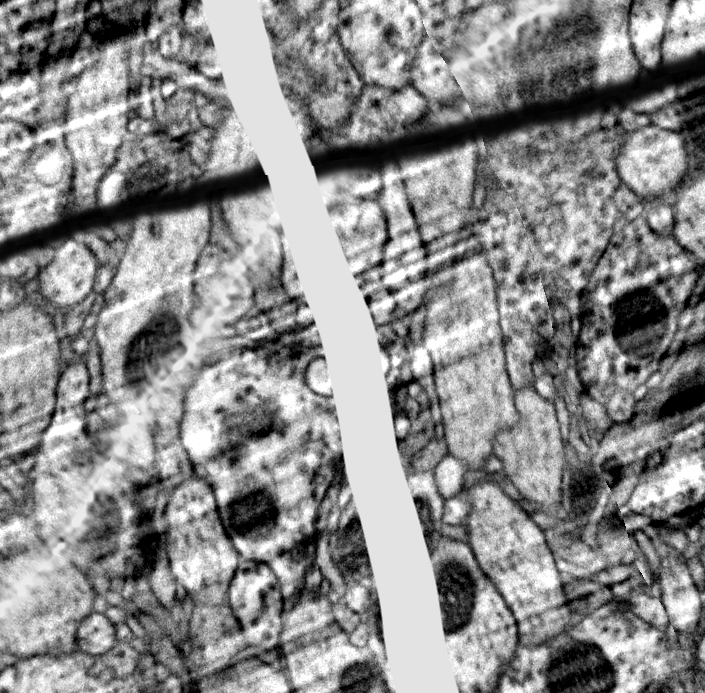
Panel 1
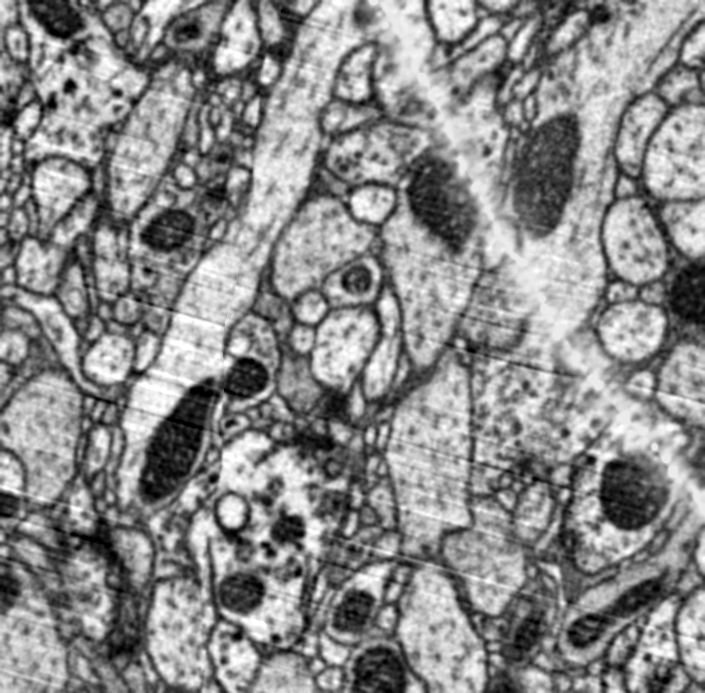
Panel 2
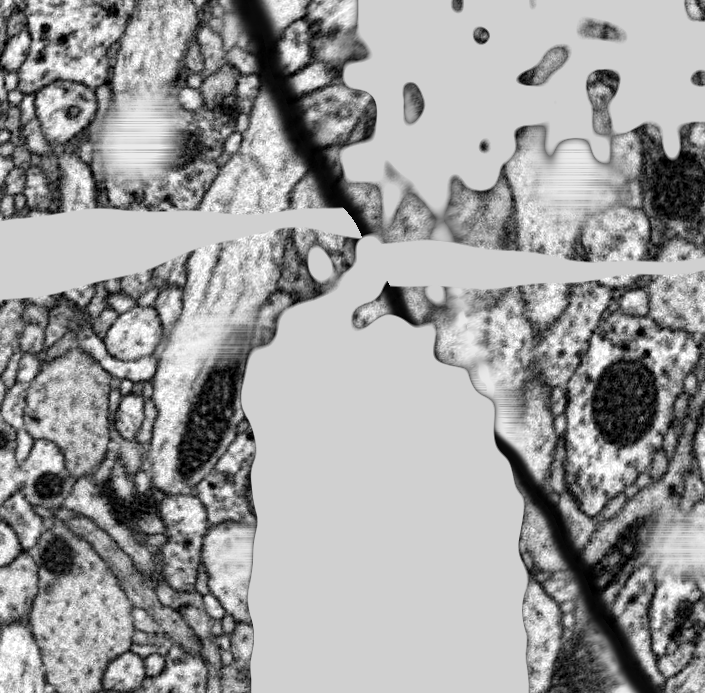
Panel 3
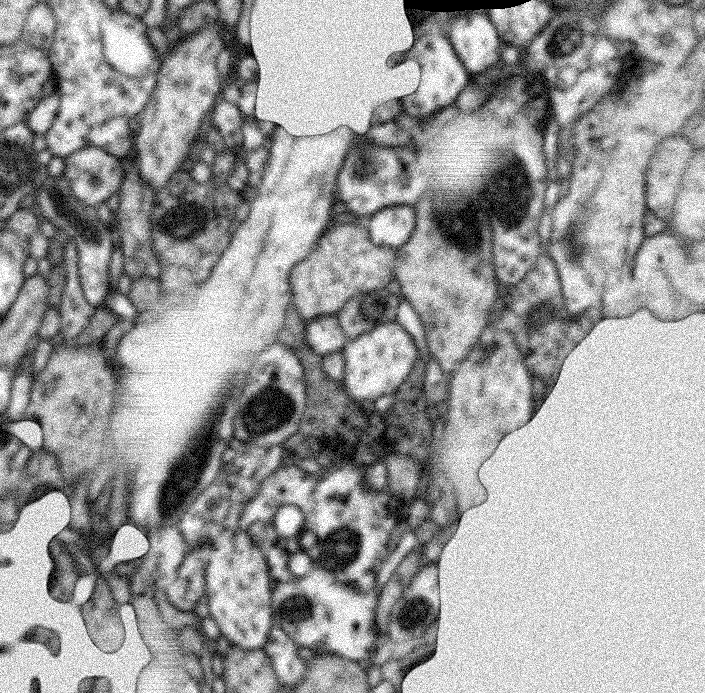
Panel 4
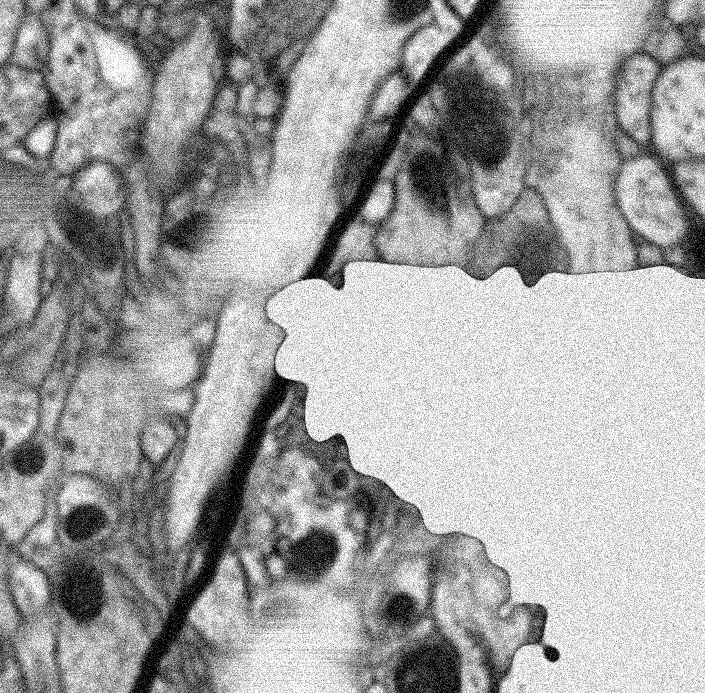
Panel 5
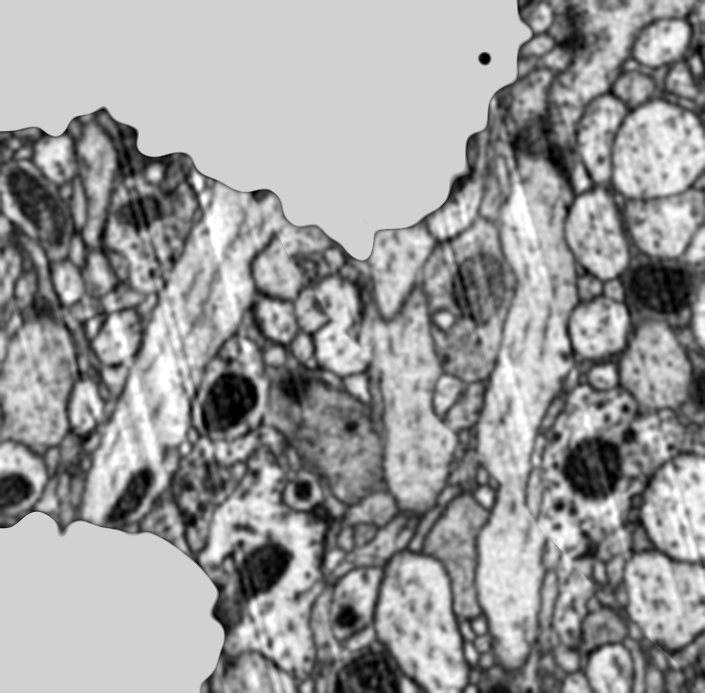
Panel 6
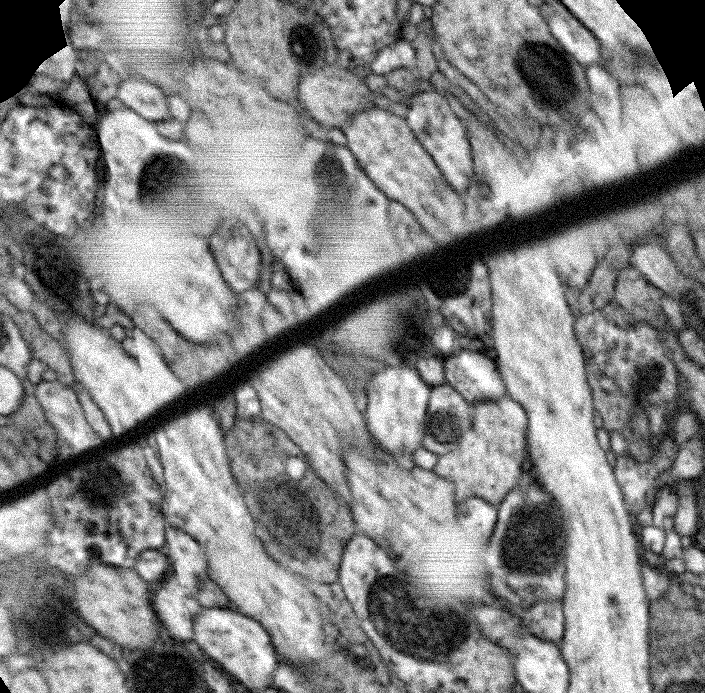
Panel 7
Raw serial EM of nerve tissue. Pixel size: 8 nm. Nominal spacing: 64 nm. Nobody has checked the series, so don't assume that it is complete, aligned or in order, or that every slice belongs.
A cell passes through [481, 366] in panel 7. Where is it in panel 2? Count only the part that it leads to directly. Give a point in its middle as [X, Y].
[310, 309]

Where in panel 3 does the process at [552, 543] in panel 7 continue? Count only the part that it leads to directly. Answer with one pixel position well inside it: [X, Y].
[328, 116]

